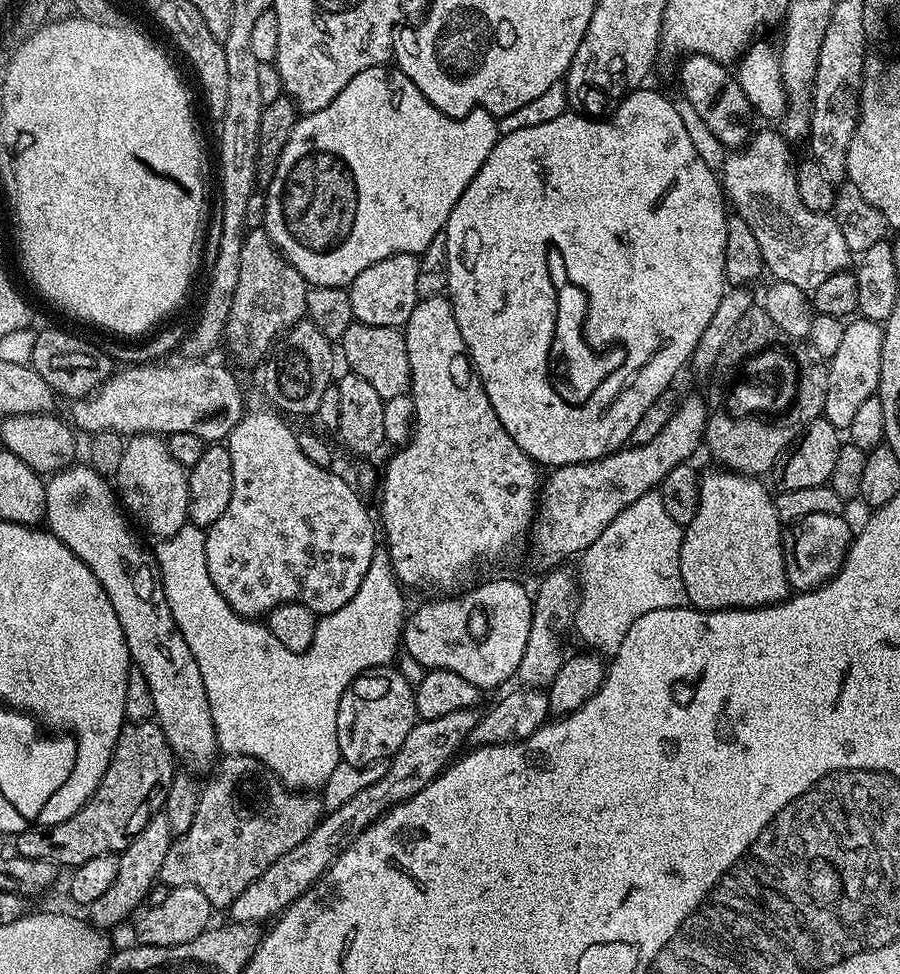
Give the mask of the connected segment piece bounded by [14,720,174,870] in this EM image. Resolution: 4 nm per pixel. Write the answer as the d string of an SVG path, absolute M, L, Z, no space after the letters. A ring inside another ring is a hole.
M152 720L140 724L125 723L118 734L110 766L106 774L102 774L98 790L90 794L82 810L78 810L74 818L66 818L66 822L58 822L47 831L30 826L19 833L15 837L15 855L38 858L63 867L65 864L65 869L71 870L82 862L90 862L90 858L98 858L98 854L124 852L133 838L148 825L152 815L163 809L172 785L172 764L172 747L166 742L166 734L162 734L159 724Z

